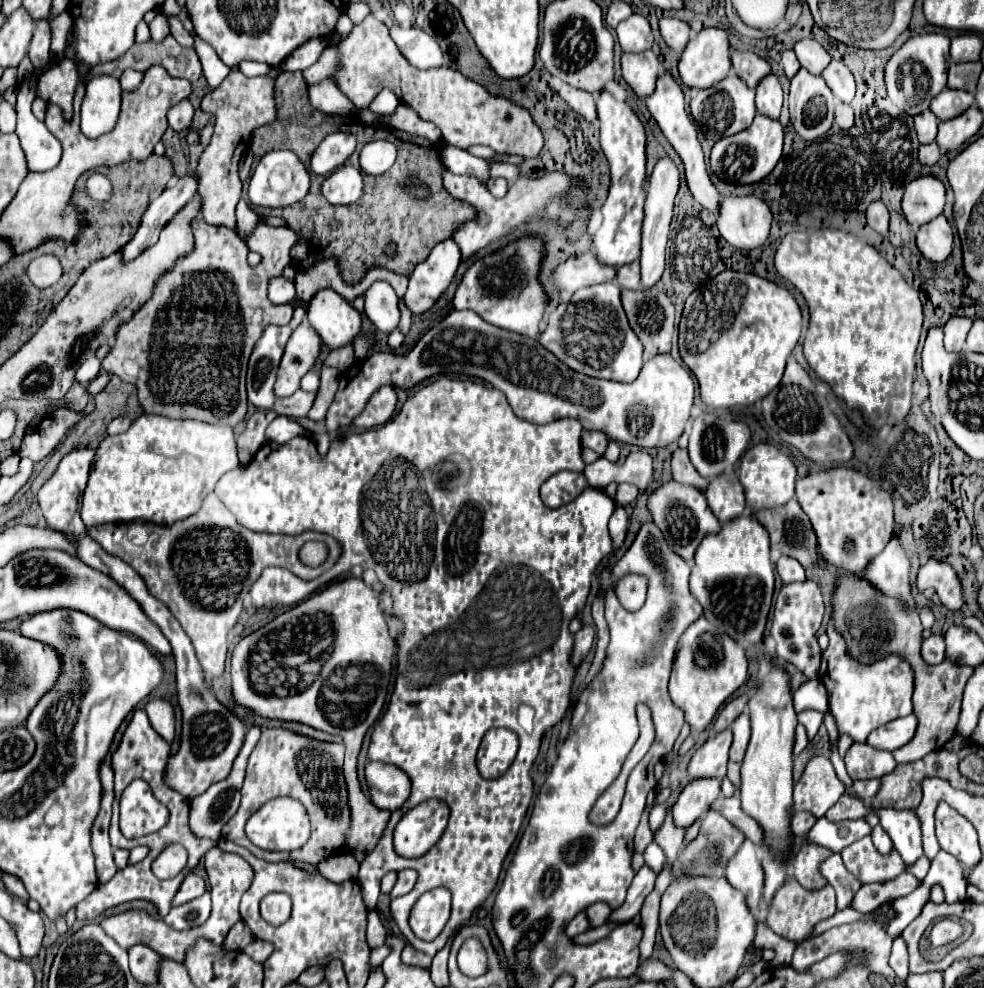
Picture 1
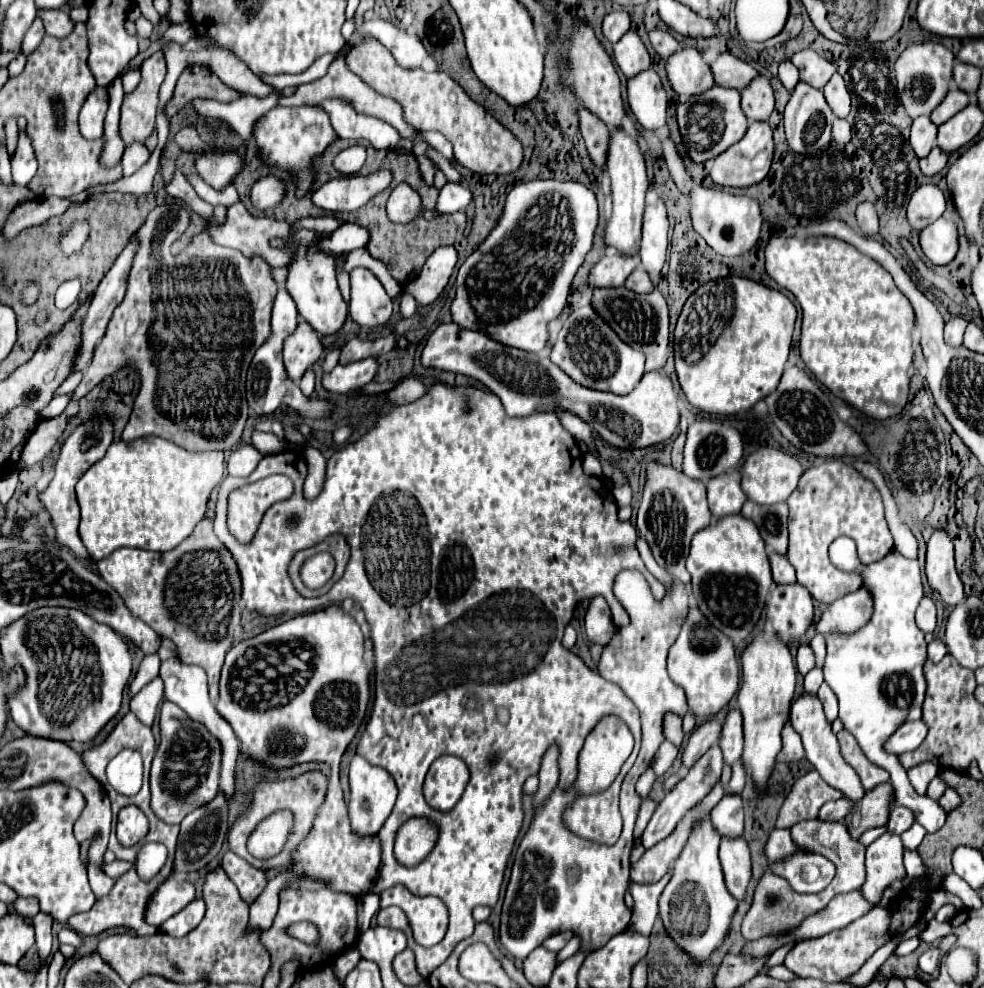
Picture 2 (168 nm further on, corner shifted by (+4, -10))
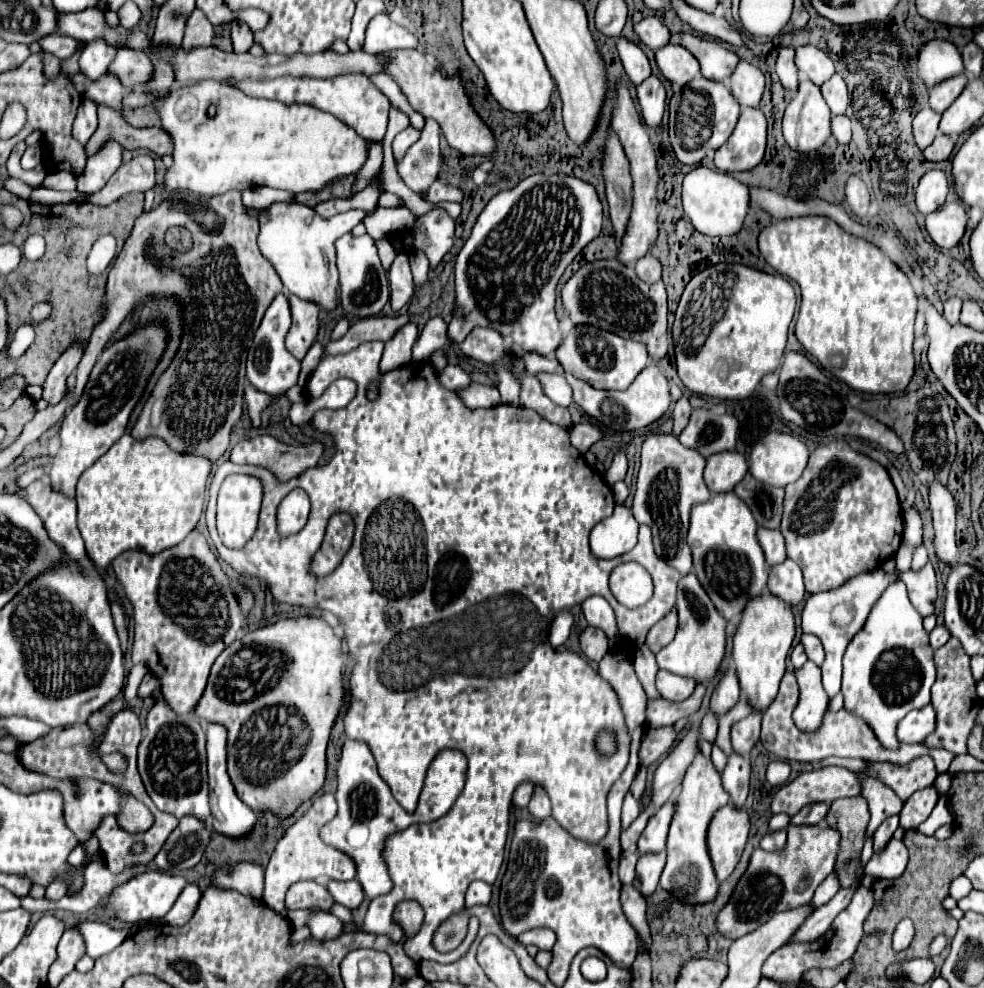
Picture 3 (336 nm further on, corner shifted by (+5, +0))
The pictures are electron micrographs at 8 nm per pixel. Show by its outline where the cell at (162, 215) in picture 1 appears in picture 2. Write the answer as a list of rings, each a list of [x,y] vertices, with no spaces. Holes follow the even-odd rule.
[[[131,236],[129,244],[125,246],[125,250],[119,254],[119,258],[115,260],[115,264],[111,266],[111,270],[105,274],[105,278],[101,280],[95,296],[93,296],[93,302],[89,306],[89,312],[87,312],[87,318],[83,322],[83,344],[81,344],[81,354],[77,358],[77,366],[75,370],[83,370],[83,366],[89,362],[89,358],[93,356],[93,350],[95,346],[101,342],[101,338],[105,336],[105,330],[107,330],[107,324],[109,324],[109,318],[113,314],[113,310],[123,302],[125,298],[125,290],[127,290],[127,278],[129,278],[129,270],[133,266],[133,258],[137,254],[137,248],[139,248],[139,240],[137,236]]]

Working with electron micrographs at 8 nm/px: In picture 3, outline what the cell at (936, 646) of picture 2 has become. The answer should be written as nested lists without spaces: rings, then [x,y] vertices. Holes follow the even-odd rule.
[[[936,626],[936,628],[930,632],[930,644],[932,644],[934,650],[940,648],[940,646],[944,646],[944,644],[948,642],[948,638],[950,638],[950,632],[948,632],[946,626]]]

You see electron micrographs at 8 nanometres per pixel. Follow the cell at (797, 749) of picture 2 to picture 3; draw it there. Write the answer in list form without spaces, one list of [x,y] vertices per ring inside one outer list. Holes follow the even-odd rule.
[[[786,672],[784,678],[782,678],[782,684],[780,684],[780,692],[776,696],[776,700],[768,706],[768,712],[764,712],[764,720],[762,720],[762,744],[768,752],[772,752],[774,756],[782,758],[782,760],[798,760],[798,762],[820,762],[828,756],[840,756],[840,758],[862,758],[862,760],[874,760],[874,762],[892,762],[892,764],[908,764],[910,760],[918,758],[918,756],[930,756],[936,764],[936,772],[942,774],[942,772],[948,772],[950,768],[950,762],[956,758],[954,752],[948,752],[944,748],[930,748],[930,746],[924,746],[924,744],[904,744],[900,742],[898,750],[890,750],[890,748],[884,748],[880,744],[880,740],[876,738],[874,730],[862,720],[858,718],[856,714],[848,712],[848,710],[838,710],[838,712],[832,712],[830,708],[826,710],[824,718],[822,718],[822,724],[818,730],[814,732],[804,732],[800,730],[794,720],[792,720],[792,712],[798,704],[798,684],[796,684],[796,678],[794,678],[794,672]]]

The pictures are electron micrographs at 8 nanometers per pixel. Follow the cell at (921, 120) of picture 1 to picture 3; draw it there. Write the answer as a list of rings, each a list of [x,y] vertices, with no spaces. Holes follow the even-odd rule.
[[[924,106],[916,118],[914,118],[914,138],[916,138],[916,144],[924,150],[928,148],[934,138],[938,136],[938,124],[940,124],[940,114],[934,112],[930,106]]]

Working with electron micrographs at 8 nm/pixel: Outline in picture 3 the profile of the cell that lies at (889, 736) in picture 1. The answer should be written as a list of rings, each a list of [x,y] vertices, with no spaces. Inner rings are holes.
[[[928,704],[920,710],[912,710],[904,720],[900,720],[896,736],[900,742],[918,744],[934,730],[936,730],[936,712],[932,704]]]

